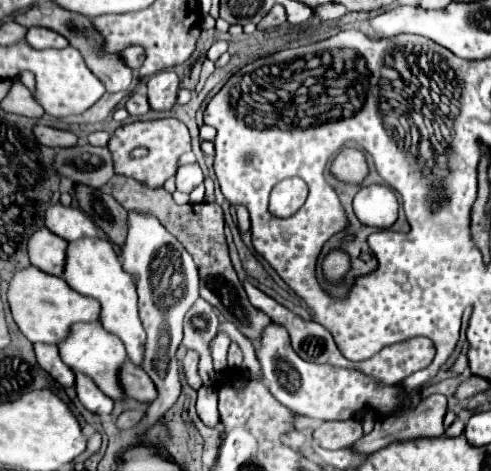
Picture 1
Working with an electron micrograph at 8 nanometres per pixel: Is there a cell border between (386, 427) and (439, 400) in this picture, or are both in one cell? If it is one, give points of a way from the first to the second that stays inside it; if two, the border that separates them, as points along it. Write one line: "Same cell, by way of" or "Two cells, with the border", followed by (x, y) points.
Same cell, by way of (413, 416)

